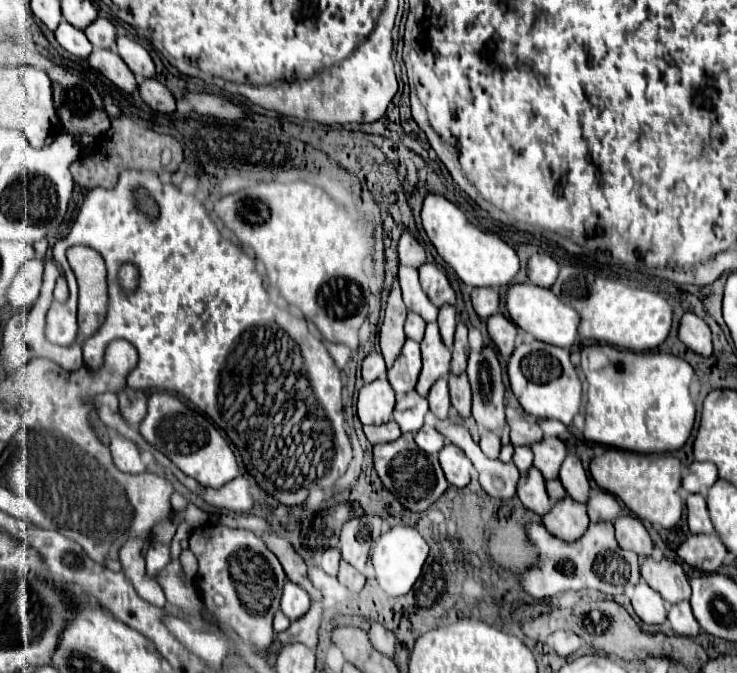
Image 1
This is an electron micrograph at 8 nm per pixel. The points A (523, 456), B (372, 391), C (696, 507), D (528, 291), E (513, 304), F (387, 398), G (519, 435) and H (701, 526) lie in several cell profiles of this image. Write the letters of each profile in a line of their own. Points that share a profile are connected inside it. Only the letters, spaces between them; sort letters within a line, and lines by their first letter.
A
B F
C H
D E
G

